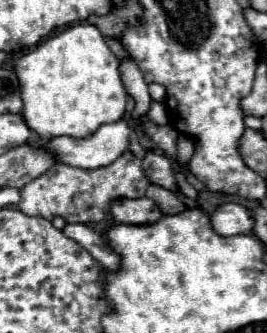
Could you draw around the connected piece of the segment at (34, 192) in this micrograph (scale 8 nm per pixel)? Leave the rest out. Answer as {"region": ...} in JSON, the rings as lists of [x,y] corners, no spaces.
{"region":[[[130,151],[116,159],[112,165],[92,171],[56,163],[36,181],[24,185],[24,189],[20,191],[22,199],[18,203],[18,209],[24,215],[38,215],[48,221],[52,221],[54,217],[62,217],[66,223],[98,223],[110,211],[112,201],[144,197],[148,185],[150,181],[144,177],[142,161],[136,159]]]}

